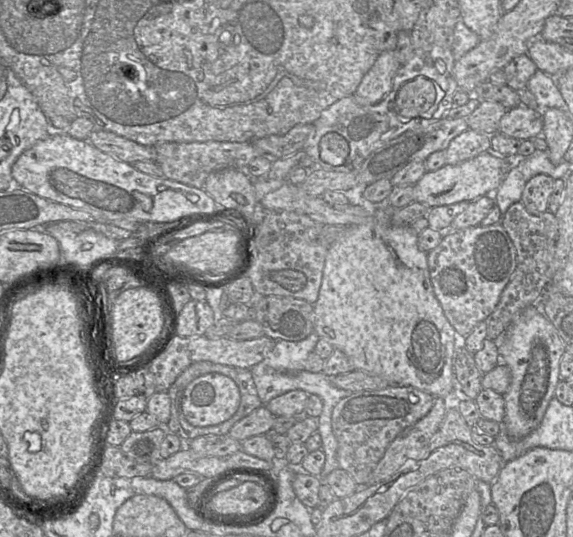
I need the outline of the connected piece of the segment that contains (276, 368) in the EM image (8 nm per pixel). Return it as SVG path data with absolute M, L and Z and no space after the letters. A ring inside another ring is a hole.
M312 332L306 338L300 341L275 340L273 349L267 356L256 365L250 368L258 396L263 404L267 404L272 398L284 394L290 390L301 389L308 394L316 394L323 401L323 409L318 416L318 433L322 439L322 450L325 454L325 463L320 474L320 478L326 477L333 470L339 468L337 460L337 439L332 430L331 416L334 406L344 397L351 395L351 391L340 389L334 386L330 377L323 372L313 373L307 371L306 359L308 354L314 350L319 336Z

